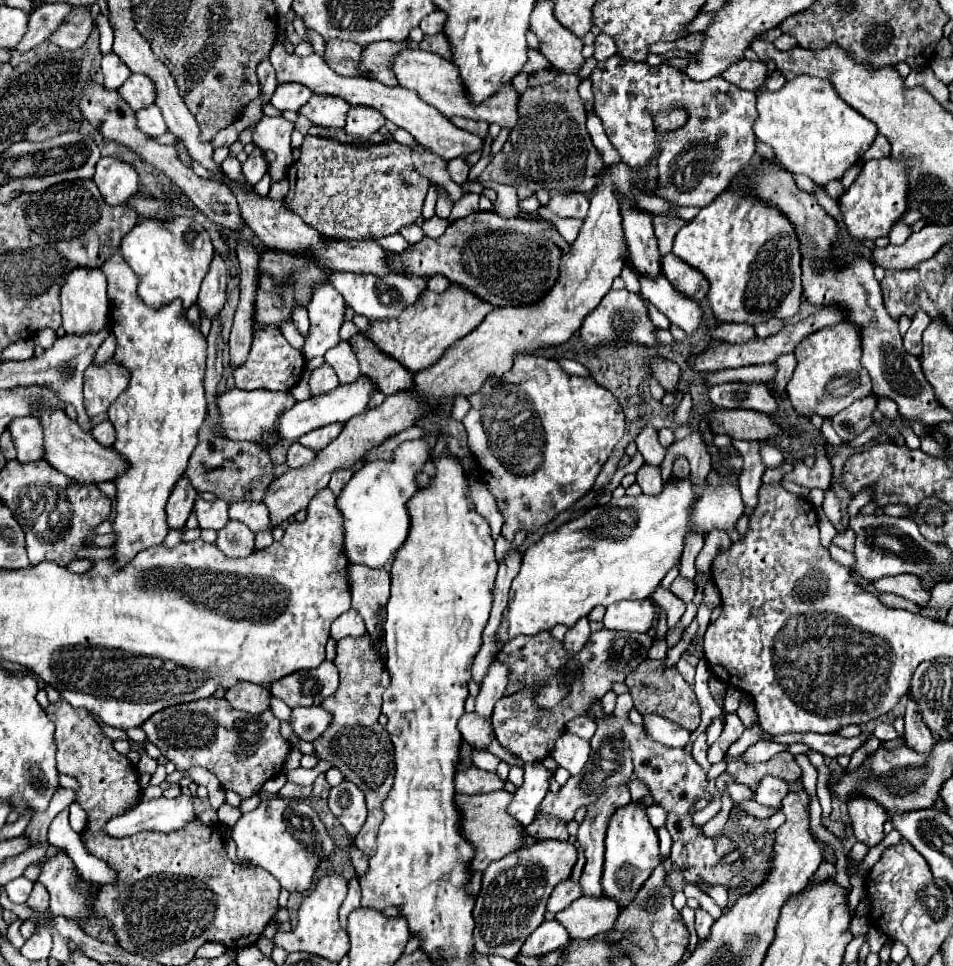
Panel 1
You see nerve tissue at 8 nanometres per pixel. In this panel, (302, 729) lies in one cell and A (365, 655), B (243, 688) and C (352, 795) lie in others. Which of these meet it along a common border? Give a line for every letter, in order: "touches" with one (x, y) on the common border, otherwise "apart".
A: touches (329, 724)
B: apart
C: apart

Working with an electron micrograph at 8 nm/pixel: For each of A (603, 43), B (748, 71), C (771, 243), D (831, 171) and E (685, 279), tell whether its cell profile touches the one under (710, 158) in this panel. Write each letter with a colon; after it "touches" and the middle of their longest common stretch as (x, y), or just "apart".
A: touches (607, 58)
B: touches (736, 85)
C: touches (714, 199)
D: touches (756, 117)
E: apart

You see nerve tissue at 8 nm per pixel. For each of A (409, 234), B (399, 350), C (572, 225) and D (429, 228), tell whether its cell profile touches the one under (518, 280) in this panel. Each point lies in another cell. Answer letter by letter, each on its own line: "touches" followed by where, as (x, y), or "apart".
A: touches (418, 241)
B: touches (472, 293)
C: touches (549, 221)
D: touches (440, 235)

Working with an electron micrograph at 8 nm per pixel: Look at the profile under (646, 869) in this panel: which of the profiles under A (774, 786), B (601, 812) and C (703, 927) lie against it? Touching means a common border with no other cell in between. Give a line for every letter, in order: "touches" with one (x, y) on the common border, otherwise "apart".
A: apart
B: touches (604, 846)
C: apart

